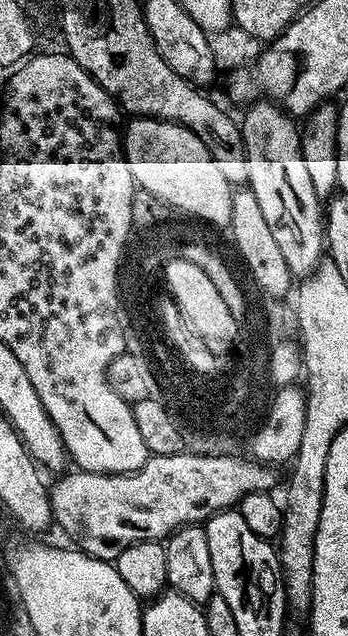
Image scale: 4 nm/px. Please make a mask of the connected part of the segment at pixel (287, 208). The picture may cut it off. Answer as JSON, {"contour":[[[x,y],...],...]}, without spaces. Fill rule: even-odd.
{"contour":[[[255,101],[241,118],[243,144],[247,154],[246,186],[257,197],[257,205],[261,209],[269,230],[277,241],[278,248],[284,258],[284,268],[292,276],[306,277],[314,271],[315,266],[325,255],[325,211],[317,193],[313,193],[313,180],[309,178],[305,166],[305,157],[301,157],[301,134],[296,120],[288,115],[277,103],[270,101]]]}

